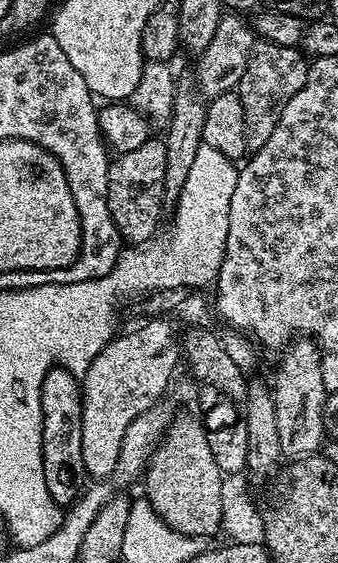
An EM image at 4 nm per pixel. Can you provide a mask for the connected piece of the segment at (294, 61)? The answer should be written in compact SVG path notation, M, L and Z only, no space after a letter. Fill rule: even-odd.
M264 42L254 43L253 53L247 62L247 70L243 70L243 78L235 89L237 97L243 102L243 122L247 122L247 149L261 148L263 142L271 138L271 130L275 130L287 102L291 102L291 98L295 98L295 94L303 90L303 82L307 82L309 77L309 66L310 61L300 47L288 48Z

